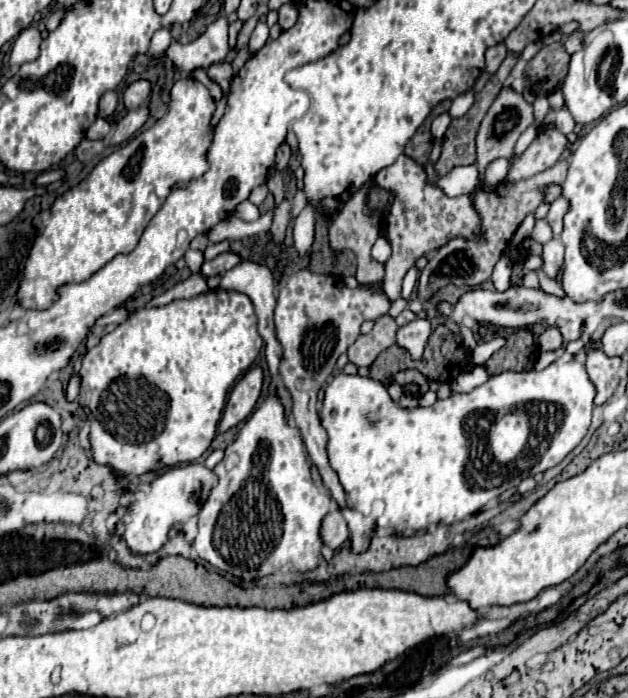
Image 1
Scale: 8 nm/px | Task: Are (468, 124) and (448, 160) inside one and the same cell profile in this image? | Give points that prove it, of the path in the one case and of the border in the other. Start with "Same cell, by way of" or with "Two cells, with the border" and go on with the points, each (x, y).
Same cell, by way of (448, 153)

